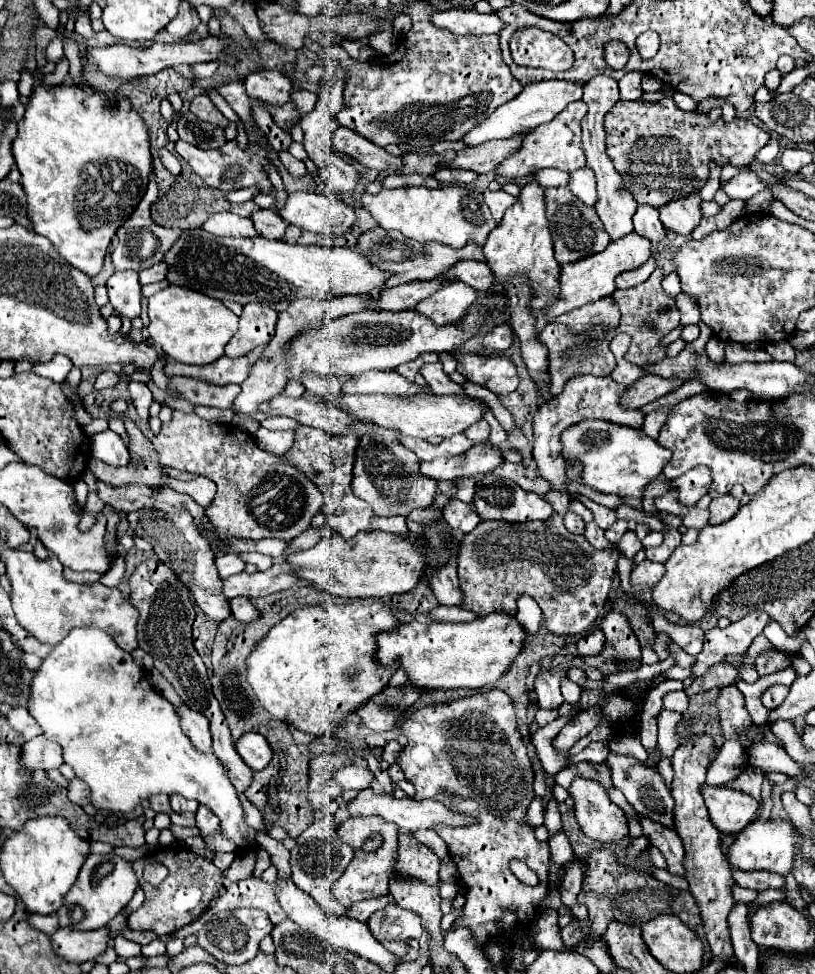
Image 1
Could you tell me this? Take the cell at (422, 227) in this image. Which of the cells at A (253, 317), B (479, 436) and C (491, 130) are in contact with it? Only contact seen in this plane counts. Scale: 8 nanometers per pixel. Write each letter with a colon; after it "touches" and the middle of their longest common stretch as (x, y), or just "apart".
A: apart
B: apart
C: apart

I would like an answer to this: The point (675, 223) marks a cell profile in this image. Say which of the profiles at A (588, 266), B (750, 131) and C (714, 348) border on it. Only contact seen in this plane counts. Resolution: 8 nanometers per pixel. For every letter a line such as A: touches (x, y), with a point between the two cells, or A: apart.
A: apart
B: touches (676, 197)
C: apart

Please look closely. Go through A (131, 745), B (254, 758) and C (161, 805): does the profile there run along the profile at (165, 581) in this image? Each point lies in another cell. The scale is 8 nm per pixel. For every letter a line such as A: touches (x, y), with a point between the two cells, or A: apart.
A: touches (226, 772)
B: touches (242, 758)
C: apart

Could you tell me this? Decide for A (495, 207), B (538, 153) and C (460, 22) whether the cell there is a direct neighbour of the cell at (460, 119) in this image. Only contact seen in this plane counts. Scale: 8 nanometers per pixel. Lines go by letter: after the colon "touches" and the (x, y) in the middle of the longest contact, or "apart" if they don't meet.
A: apart
B: apart
C: touches (457, 34)

